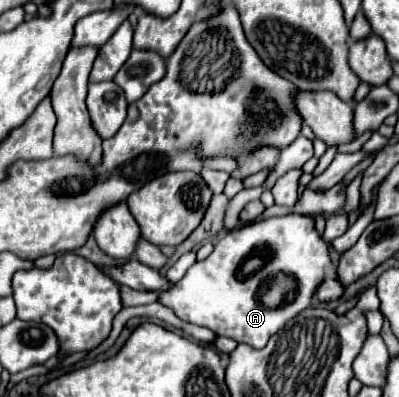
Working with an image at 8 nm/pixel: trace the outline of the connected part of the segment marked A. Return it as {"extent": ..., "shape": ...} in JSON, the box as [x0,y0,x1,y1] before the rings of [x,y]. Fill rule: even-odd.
{"extent":[158,211,330,349],"shape":[[[294,211],[276,215],[266,221],[248,225],[240,231],[228,231],[216,243],[214,251],[204,259],[196,261],[170,291],[158,295],[158,303],[172,309],[176,317],[186,323],[208,327],[216,335],[230,337],[238,343],[248,343],[254,349],[262,349],[268,339],[282,329],[282,325],[312,305],[314,289],[324,279],[326,267],[330,267],[330,255],[326,241],[320,239],[314,219],[310,215],[298,215]]]}

